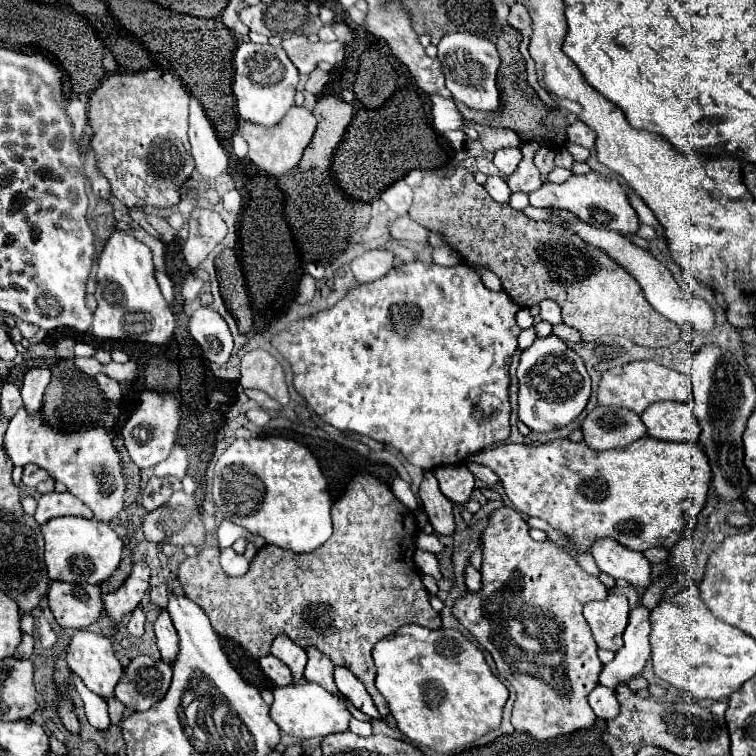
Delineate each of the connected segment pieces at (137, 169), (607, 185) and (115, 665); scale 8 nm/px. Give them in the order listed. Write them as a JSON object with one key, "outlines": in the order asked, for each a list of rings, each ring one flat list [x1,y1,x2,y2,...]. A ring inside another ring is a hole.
{"outlines":[[[161,69,113,73,93,91,87,109,93,127,91,147,111,183,111,193,125,207,175,207,181,201,179,189,195,169,187,139,189,101,191,93,183,83]],[[587,173,587,175,571,175,571,179,567,179,561,185,551,185,551,183,543,183,537,191,533,191,529,195,531,205,535,207,559,207,559,209,567,209,575,215,579,215,585,223,597,227,597,229,613,229,617,233,623,235,635,235,641,227,635,209,629,205,627,193,625,189,619,185,617,179,613,177,605,177,601,173]],[[77,631,73,635,67,647,67,663,83,683,103,699,113,695,119,675,123,673,111,641,91,631]]]}

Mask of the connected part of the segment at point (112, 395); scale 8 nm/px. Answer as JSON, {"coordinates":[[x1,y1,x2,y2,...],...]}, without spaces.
{"coordinates":[[99,373,95,379,97,379,101,391,103,391,113,403,119,403,119,399,121,399,121,387,119,387,119,383,117,383,115,379,103,375,103,373]]}

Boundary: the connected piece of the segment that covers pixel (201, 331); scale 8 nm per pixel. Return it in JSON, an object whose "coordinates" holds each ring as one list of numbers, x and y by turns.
{"coordinates":[[211,307,197,309,189,319,189,333,201,345,205,357,225,365,233,351,233,337,225,319]]}

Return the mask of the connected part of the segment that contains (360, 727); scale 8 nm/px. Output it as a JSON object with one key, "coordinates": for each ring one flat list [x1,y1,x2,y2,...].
{"coordinates":[[351,719,351,725,349,725,349,731,361,735,361,737,369,737,373,731,371,731,371,723,369,721,357,721,357,719]]}

